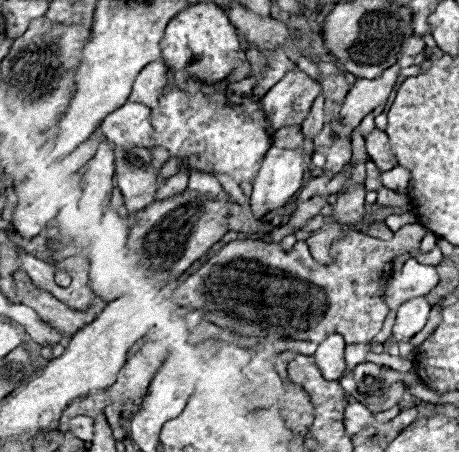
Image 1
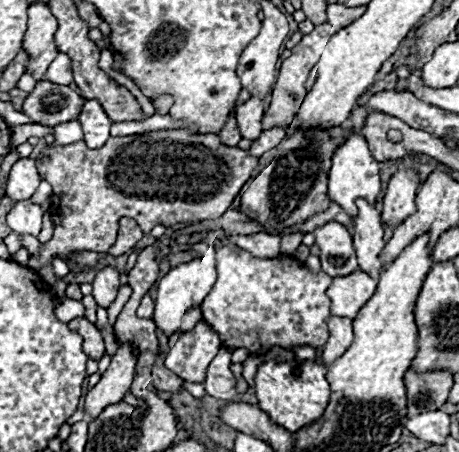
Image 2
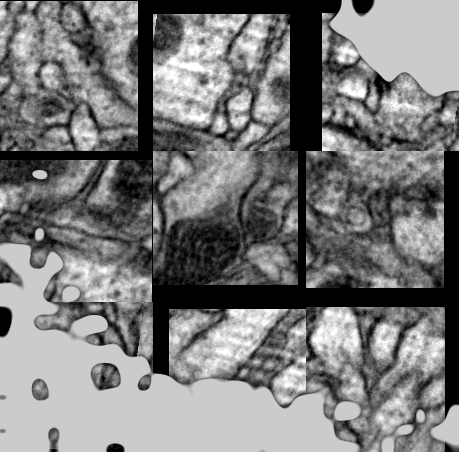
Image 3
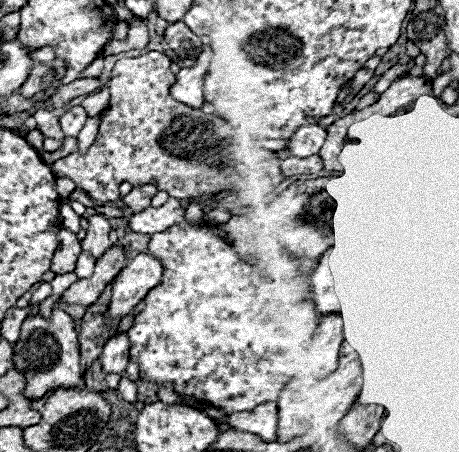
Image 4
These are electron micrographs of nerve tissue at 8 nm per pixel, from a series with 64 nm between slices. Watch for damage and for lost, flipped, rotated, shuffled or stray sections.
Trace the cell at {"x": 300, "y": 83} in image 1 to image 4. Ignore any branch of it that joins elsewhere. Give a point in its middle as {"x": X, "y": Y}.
{"x": 115, "y": 357}

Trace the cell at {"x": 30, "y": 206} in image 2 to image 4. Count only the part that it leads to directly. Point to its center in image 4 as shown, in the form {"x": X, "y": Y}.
{"x": 71, "y": 124}

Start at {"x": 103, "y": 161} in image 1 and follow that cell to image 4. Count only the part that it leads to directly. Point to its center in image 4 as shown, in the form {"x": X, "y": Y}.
{"x": 323, "y": 355}

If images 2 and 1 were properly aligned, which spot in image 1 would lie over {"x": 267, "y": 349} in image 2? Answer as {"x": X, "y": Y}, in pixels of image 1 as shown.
{"x": 218, "y": 84}

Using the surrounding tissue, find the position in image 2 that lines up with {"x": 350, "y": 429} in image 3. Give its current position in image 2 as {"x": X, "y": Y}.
{"x": 369, "y": 277}

